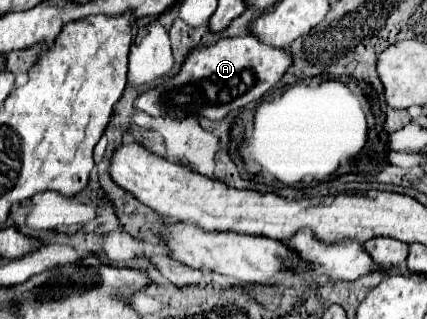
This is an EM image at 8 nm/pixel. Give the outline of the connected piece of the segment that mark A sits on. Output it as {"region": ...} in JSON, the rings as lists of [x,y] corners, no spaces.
{"region":[[[255,34],[223,38],[211,46],[195,48],[181,68],[181,72],[167,82],[147,90],[135,100],[137,110],[149,116],[185,118],[191,114],[205,116],[209,120],[221,120],[231,110],[239,110],[253,100],[263,98],[293,64],[293,54],[283,48],[273,48],[261,42]]]}

